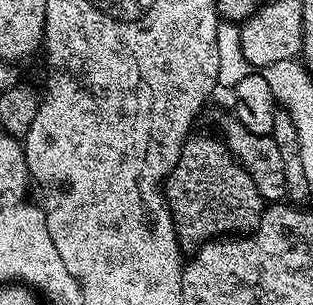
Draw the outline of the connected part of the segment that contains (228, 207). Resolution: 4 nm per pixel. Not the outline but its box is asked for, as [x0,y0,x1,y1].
[163,135,267,250]

